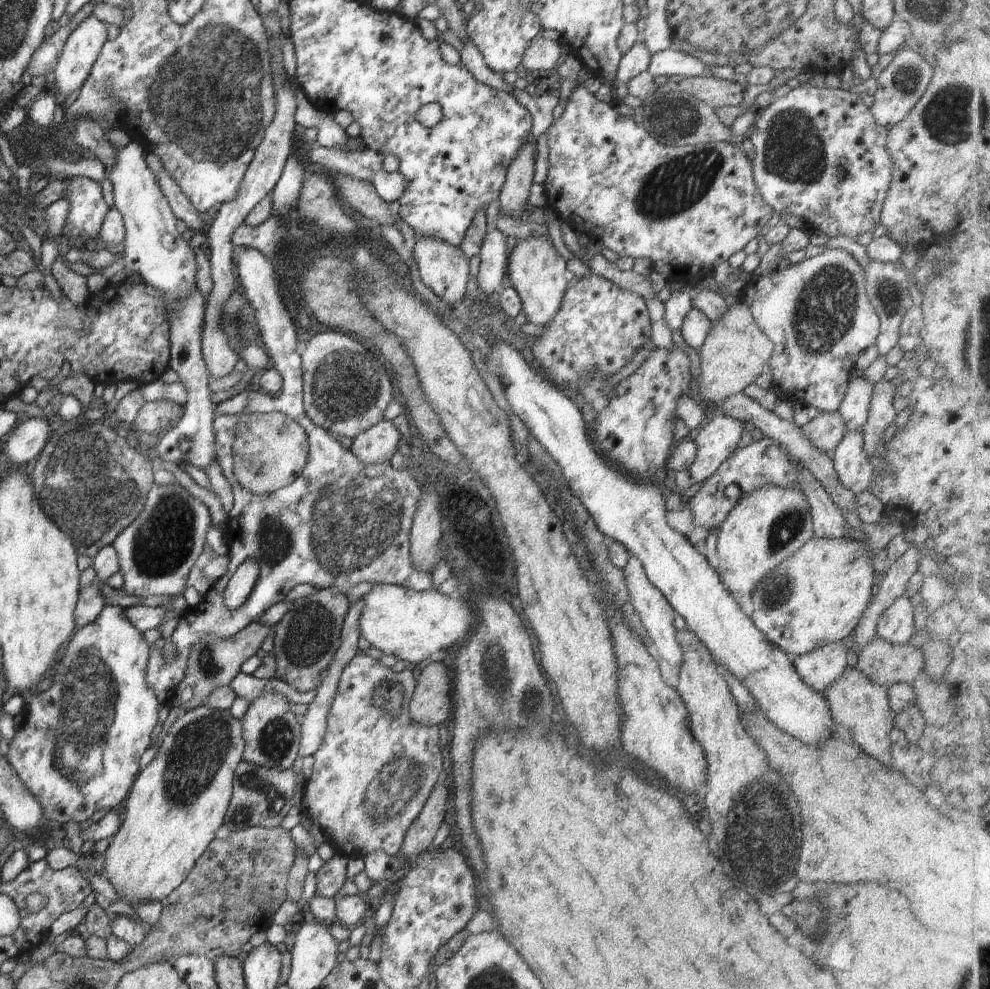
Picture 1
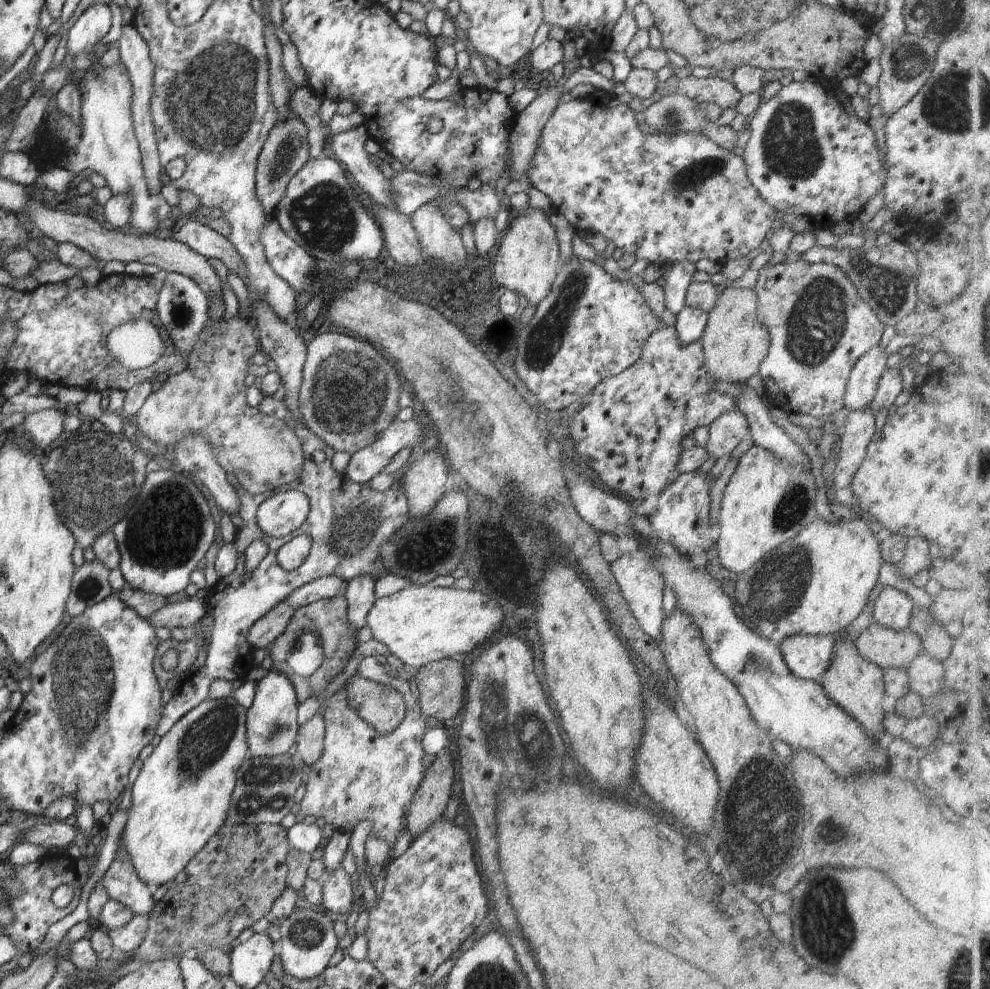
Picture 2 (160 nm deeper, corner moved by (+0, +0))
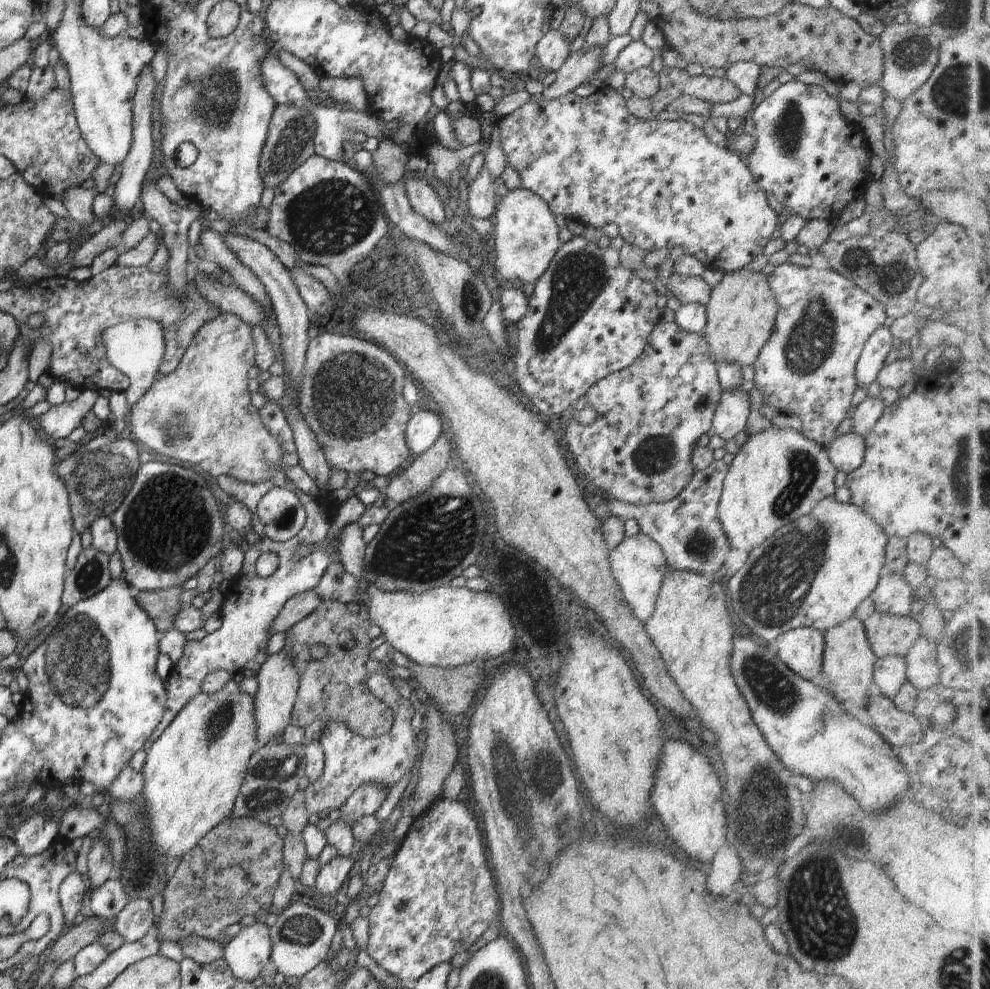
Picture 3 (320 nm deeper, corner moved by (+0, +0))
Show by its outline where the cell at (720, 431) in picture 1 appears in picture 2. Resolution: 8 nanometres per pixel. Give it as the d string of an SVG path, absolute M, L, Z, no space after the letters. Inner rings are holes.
M730 411L720 415L709 426L709 441L705 449L716 460L730 454L748 432L749 424L743 412Z

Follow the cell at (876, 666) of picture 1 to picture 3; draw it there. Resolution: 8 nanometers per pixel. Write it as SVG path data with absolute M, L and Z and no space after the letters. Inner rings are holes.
M873 613L863 622L866 640L877 658L900 656L903 659L921 635L921 628L909 616Z

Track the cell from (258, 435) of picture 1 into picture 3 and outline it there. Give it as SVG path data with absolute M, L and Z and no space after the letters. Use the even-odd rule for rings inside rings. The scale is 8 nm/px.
M220 312L217 318L205 322L194 334L178 368L172 374L158 375L150 390L130 408L129 422L134 441L152 453L158 452L196 466L199 464L213 478L228 475L251 483L268 480L283 468L279 464L282 446L272 432L268 432L259 410L251 404L248 371L255 362L256 346L250 334L250 325L238 316Z

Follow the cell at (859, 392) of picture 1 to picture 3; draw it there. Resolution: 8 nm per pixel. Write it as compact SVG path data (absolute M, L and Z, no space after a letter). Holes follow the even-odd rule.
M886 326L878 328L866 340L854 372L856 388L869 388L872 383L877 381L880 370L885 366L886 357L893 348L893 342L892 334Z

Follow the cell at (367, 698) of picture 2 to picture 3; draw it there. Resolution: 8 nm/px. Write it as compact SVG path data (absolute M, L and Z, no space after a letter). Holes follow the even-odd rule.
M322 600L312 618L303 618L286 631L285 646L282 651L286 651L293 658L295 669L299 672L299 689L291 712L291 724L300 726L300 728L308 728L316 718L322 717L325 724L328 724L328 720L340 721L364 738L377 737L390 730L392 726L391 707L380 702L380 699L377 699L367 686L370 672L366 668L366 662L370 660L372 652L370 649L372 640L367 633L370 625L369 610L364 605ZM314 644L328 646L328 654L322 662L310 661L309 652Z

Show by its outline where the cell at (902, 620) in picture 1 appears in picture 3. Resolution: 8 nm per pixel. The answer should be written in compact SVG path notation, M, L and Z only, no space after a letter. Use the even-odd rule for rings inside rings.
M883 573L870 599L876 605L876 613L906 617L912 610L913 592L902 575Z

